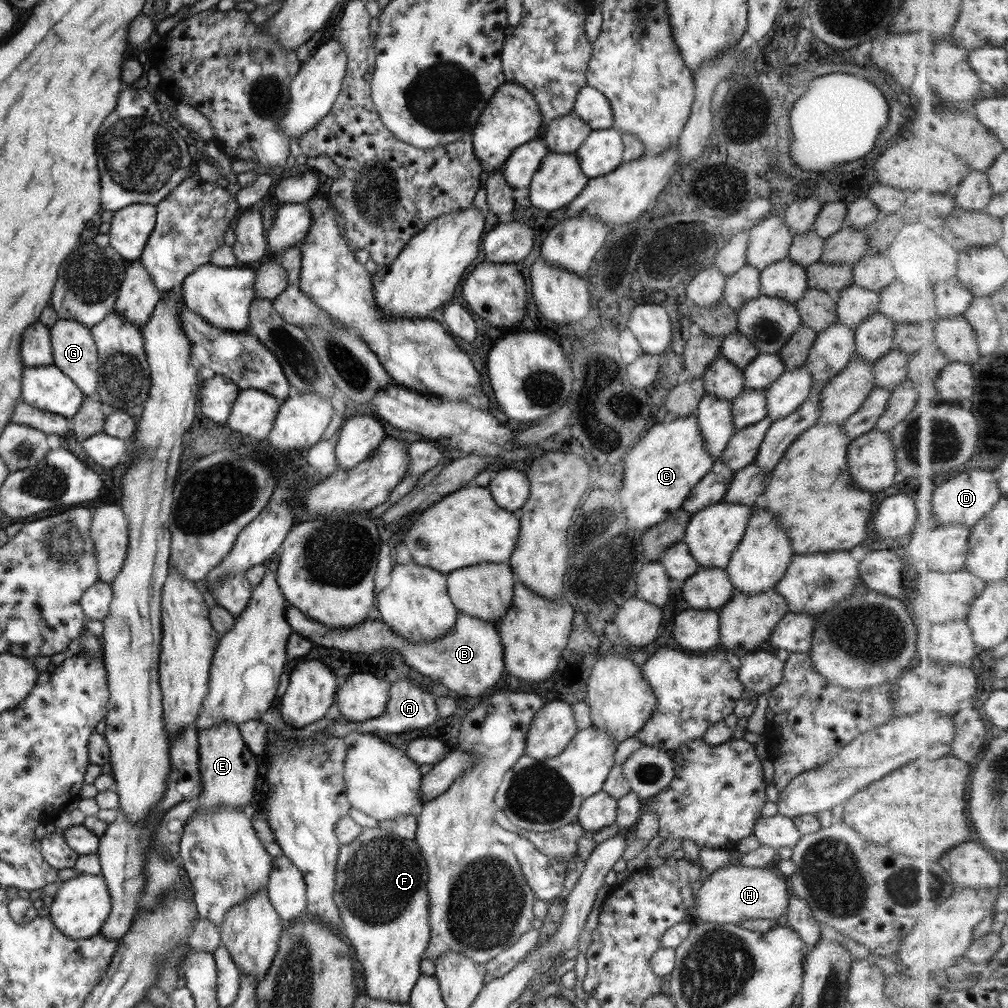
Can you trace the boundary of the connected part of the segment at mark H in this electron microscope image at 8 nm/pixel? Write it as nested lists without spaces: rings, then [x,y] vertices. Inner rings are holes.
[[[740,865],[715,870],[705,875],[694,889],[695,917],[704,923],[737,924],[741,920],[774,920],[785,915],[789,900],[786,880],[771,866],[759,869]]]

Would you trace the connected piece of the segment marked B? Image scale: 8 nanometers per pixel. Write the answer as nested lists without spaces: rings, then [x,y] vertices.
[[[287,604],[285,606],[285,619],[295,632],[315,644],[321,644],[325,648],[337,648],[343,652],[363,652],[363,654],[385,654],[387,660],[396,659],[403,669],[413,668],[431,680],[440,682],[446,689],[457,693],[459,697],[489,696],[491,689],[495,688],[497,680],[503,672],[503,647],[497,625],[485,622],[471,615],[457,612],[457,619],[453,627],[447,629],[441,637],[435,637],[431,641],[411,643],[407,639],[395,635],[383,621],[365,619],[365,621],[353,627],[345,629],[332,629],[323,623],[315,621],[301,613],[299,609]]]

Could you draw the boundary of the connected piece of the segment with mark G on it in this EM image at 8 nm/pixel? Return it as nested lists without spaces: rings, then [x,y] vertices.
[[[57,319],[53,326],[48,327],[51,340],[53,365],[65,376],[69,377],[79,391],[87,397],[94,397],[97,384],[97,346],[91,336],[90,329],[72,320]]]

